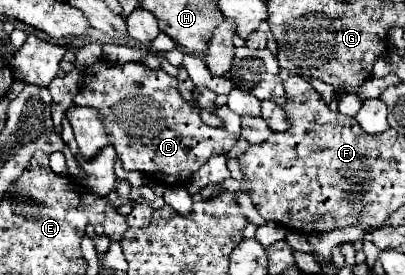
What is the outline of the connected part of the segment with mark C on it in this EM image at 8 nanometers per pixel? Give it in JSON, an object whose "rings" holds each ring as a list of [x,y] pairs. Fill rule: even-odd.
{"rings":[[[103,59],[93,63],[83,75],[83,89],[75,95],[75,105],[89,105],[99,111],[111,145],[117,149],[125,171],[141,171],[167,187],[187,181],[203,163],[207,163],[209,157],[227,155],[237,141],[237,137],[227,133],[227,129],[205,125],[199,113],[181,97],[173,77],[169,77],[163,69],[153,71],[143,63],[117,65]]]}

